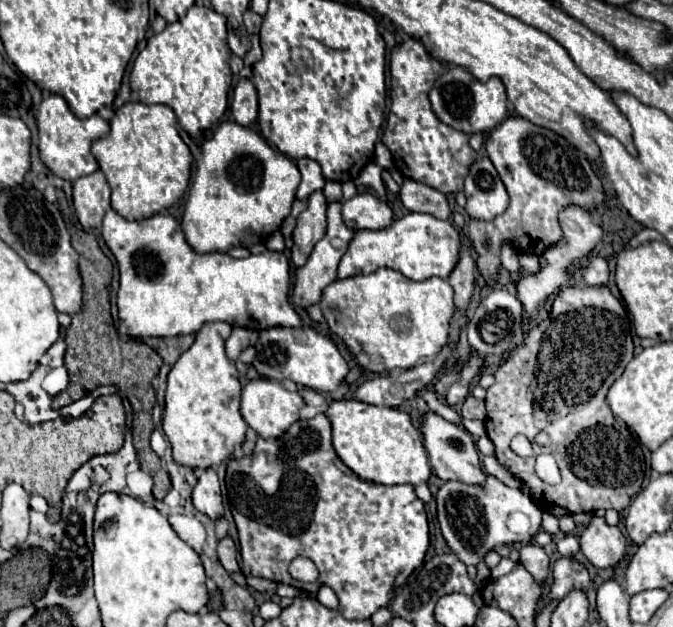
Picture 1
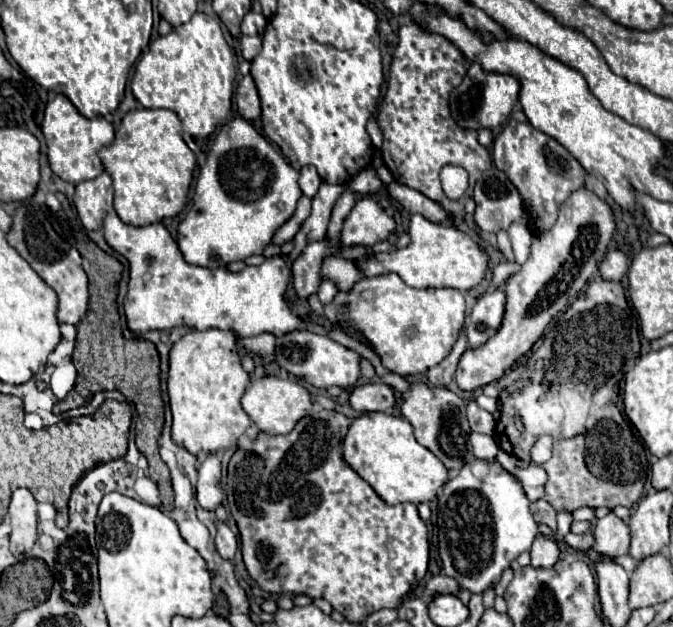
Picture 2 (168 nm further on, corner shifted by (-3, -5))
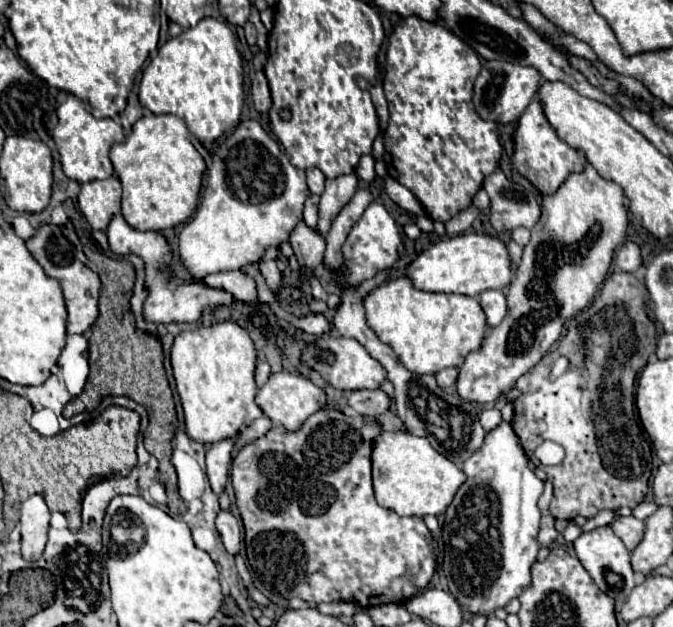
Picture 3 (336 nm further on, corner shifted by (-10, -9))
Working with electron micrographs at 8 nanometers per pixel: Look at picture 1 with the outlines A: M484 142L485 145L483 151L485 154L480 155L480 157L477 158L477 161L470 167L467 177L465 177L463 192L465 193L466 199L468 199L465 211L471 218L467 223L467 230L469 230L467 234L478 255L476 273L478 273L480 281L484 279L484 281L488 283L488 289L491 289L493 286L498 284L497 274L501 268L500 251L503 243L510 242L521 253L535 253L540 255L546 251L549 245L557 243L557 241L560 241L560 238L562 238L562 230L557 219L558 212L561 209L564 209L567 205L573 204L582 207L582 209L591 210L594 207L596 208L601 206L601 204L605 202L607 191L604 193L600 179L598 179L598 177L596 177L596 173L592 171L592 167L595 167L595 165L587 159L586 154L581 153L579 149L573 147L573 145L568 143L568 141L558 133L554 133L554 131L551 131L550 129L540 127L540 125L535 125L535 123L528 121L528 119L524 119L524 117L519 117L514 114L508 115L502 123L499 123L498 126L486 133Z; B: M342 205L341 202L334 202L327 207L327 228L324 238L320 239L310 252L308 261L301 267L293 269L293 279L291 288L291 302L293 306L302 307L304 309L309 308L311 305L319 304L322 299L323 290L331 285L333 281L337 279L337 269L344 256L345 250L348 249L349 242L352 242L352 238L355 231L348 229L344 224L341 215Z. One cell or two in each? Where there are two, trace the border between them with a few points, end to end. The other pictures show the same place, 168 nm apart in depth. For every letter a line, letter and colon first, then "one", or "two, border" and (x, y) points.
A: two, border (485, 153), (507, 190), (508, 203), (505, 209), (494, 218), (489, 220), (471, 218)
B: one

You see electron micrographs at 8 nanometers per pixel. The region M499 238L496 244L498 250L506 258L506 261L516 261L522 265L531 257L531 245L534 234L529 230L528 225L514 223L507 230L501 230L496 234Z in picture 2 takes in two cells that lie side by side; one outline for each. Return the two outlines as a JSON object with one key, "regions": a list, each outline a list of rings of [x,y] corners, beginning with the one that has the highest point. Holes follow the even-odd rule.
{"regions":[[[[514,223],[506,230],[511,241],[515,261],[522,265],[531,257],[531,245],[534,234],[529,230],[528,225]]],[[[501,230],[498,234],[496,234],[496,238],[499,238],[499,240],[497,240],[499,244],[495,242],[496,247],[498,248],[498,250],[501,251],[501,254],[504,256],[504,258],[506,258],[506,261],[515,261],[514,252],[512,250],[512,245],[508,236],[508,232],[506,232],[506,230]]]]}

